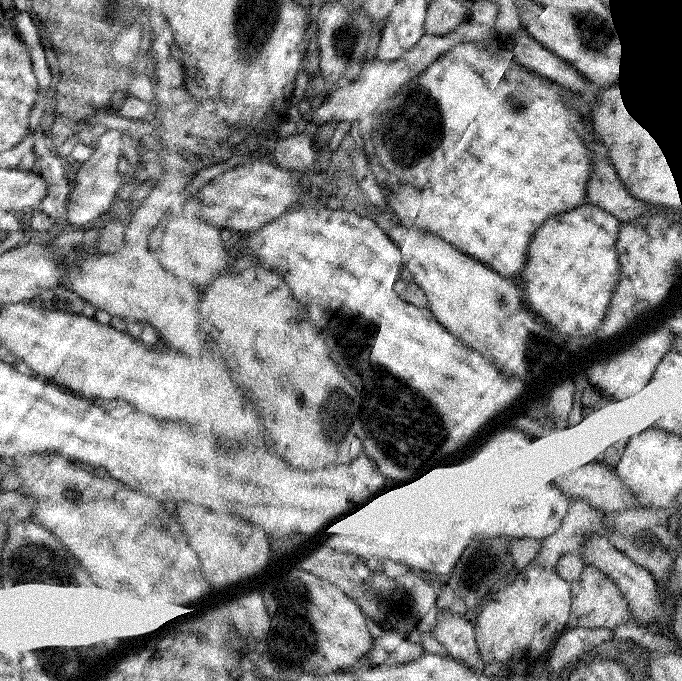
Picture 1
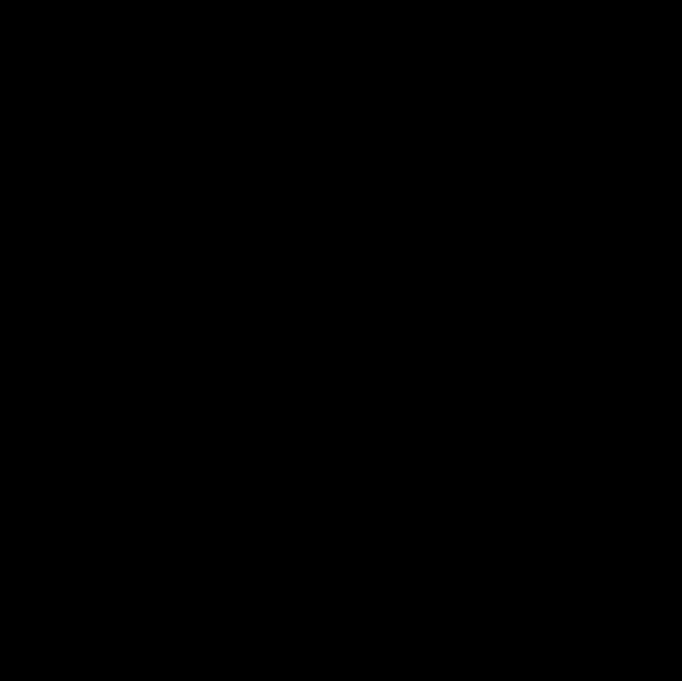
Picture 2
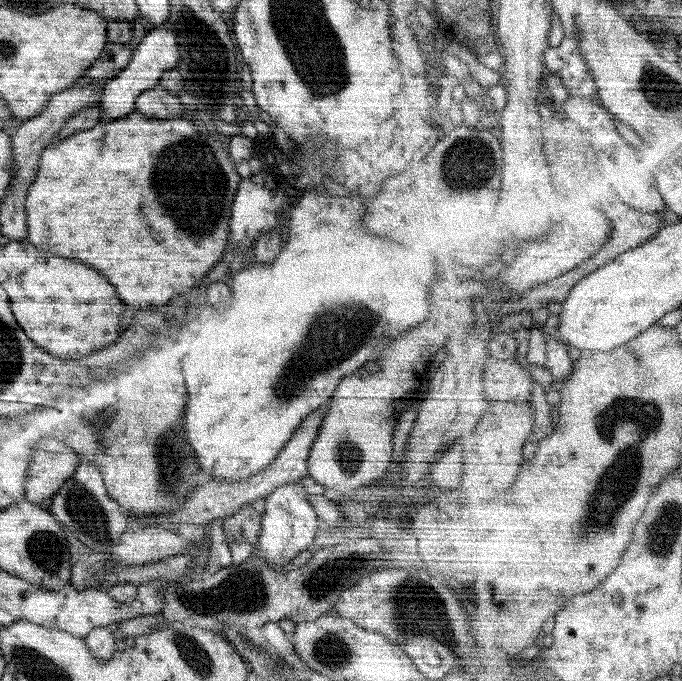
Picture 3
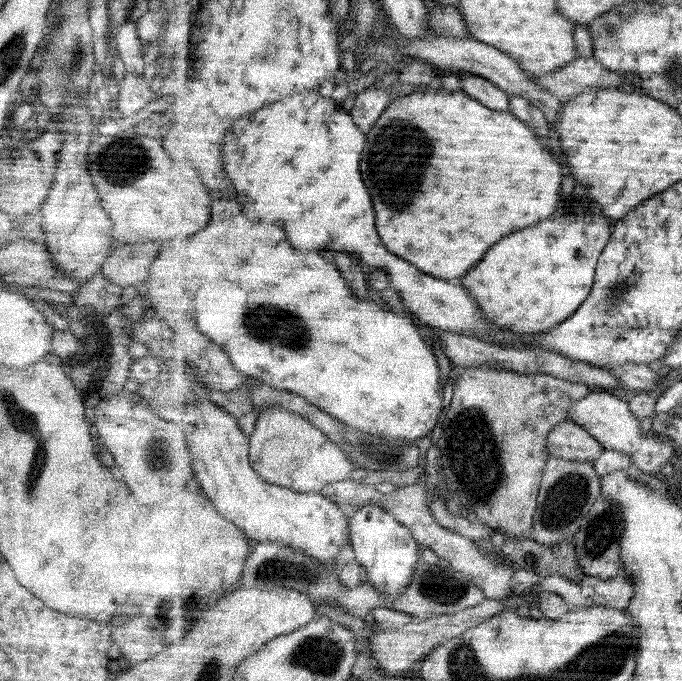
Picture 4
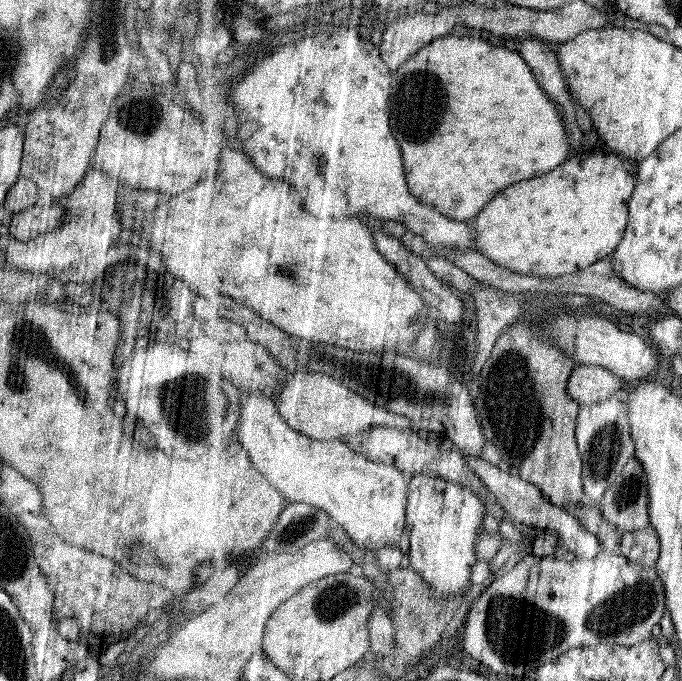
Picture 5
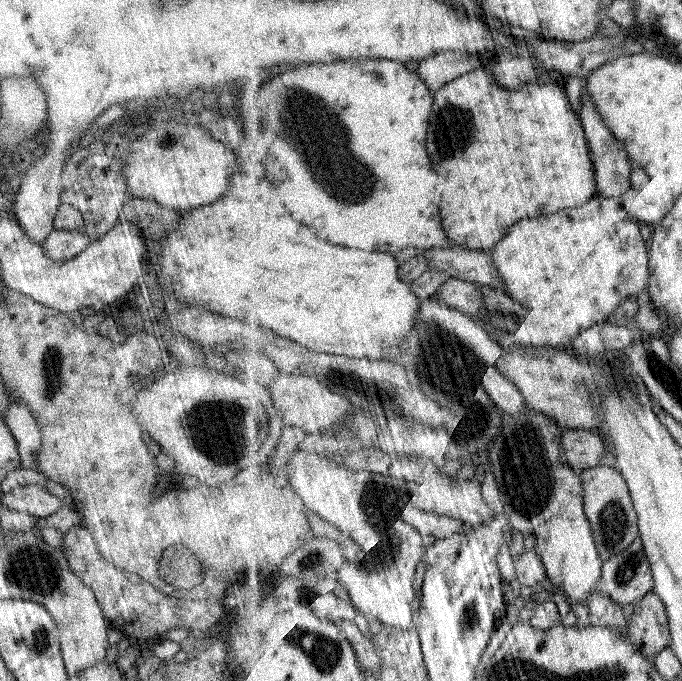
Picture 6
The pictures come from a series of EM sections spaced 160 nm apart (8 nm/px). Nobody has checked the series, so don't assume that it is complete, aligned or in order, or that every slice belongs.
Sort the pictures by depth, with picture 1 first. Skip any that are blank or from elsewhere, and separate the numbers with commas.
1, 3, 4, 5, 6

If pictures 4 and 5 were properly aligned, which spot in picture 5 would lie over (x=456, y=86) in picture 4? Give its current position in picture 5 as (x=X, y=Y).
(x=482, y=29)

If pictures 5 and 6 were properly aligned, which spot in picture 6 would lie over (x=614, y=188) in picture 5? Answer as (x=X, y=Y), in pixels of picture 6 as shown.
(x=630, y=245)

